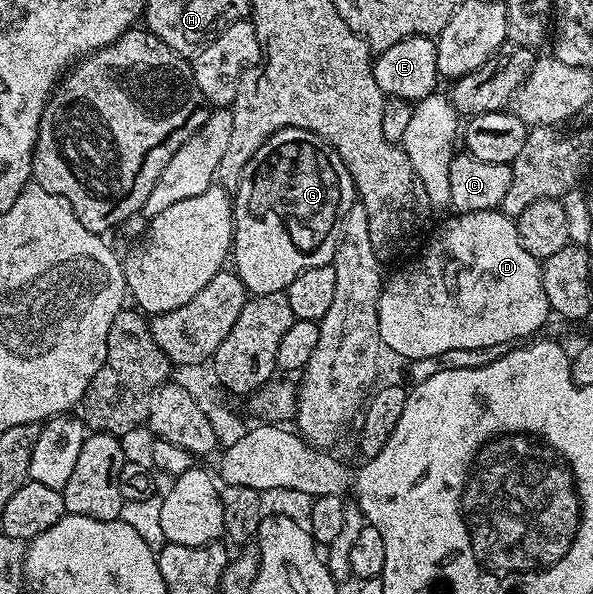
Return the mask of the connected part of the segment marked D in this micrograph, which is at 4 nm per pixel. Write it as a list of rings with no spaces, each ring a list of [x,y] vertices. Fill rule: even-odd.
[[[499,209],[470,212],[469,214],[457,213],[452,217],[456,218],[446,219],[444,226],[438,227],[436,234],[429,236],[424,251],[409,266],[402,267],[397,274],[391,275],[389,273],[384,285],[380,288],[380,295],[378,296],[378,332],[380,333],[380,341],[385,351],[393,350],[398,357],[406,358],[405,360],[438,358],[441,354],[452,353],[455,350],[485,348],[503,342],[516,344],[521,340],[531,339],[535,335],[532,333],[547,318],[550,318],[548,301],[546,300],[546,288],[542,288],[541,263],[534,256],[530,256],[530,252],[526,252],[526,248],[522,248],[522,240],[518,240],[518,228],[515,221],[509,218],[507,214],[500,213]]]

